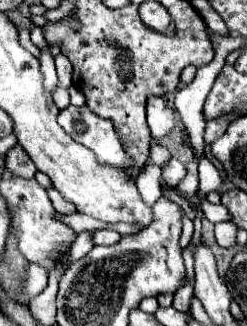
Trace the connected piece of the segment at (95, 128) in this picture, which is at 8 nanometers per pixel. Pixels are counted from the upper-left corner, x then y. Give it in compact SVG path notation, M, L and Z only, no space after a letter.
M67 106L59 112L59 126L79 144L95 152L101 164L131 168L133 158L127 154L121 136L115 132L111 120L93 114L87 106Z

